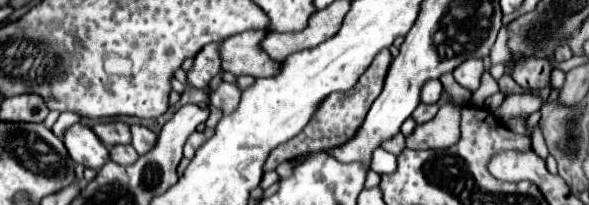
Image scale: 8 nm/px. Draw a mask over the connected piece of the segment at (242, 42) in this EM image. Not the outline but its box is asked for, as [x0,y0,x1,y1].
[220,30,278,76]

